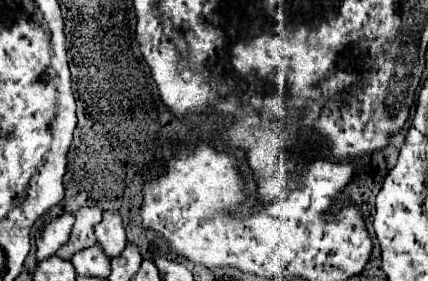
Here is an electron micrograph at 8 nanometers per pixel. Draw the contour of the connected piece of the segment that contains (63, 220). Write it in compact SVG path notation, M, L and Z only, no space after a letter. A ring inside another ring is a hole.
M66 213L66 215L58 215L50 221L44 223L42 231L36 233L36 259L42 261L48 255L54 255L70 237L74 225L74 215Z

